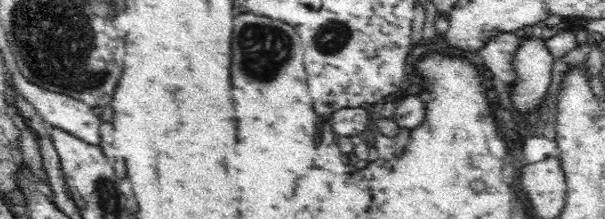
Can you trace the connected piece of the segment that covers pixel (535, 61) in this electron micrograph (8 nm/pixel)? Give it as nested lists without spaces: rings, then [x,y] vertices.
[[[523,36],[512,52],[512,82],[508,92],[514,110],[527,114],[535,110],[551,84],[553,55],[545,48],[545,40],[537,36]]]

